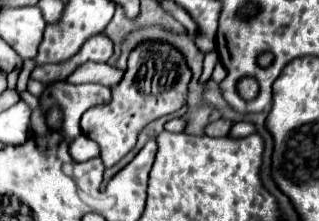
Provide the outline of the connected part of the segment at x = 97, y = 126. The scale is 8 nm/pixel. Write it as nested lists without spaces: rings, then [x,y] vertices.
[[[144,41],[132,49],[124,79],[110,87],[112,99],[108,103],[90,107],[82,115],[82,131],[100,145],[104,167],[112,167],[114,163],[118,163],[136,145],[138,133],[148,123],[176,113],[186,105],[190,79],[192,71],[188,69],[184,55],[170,43]]]

